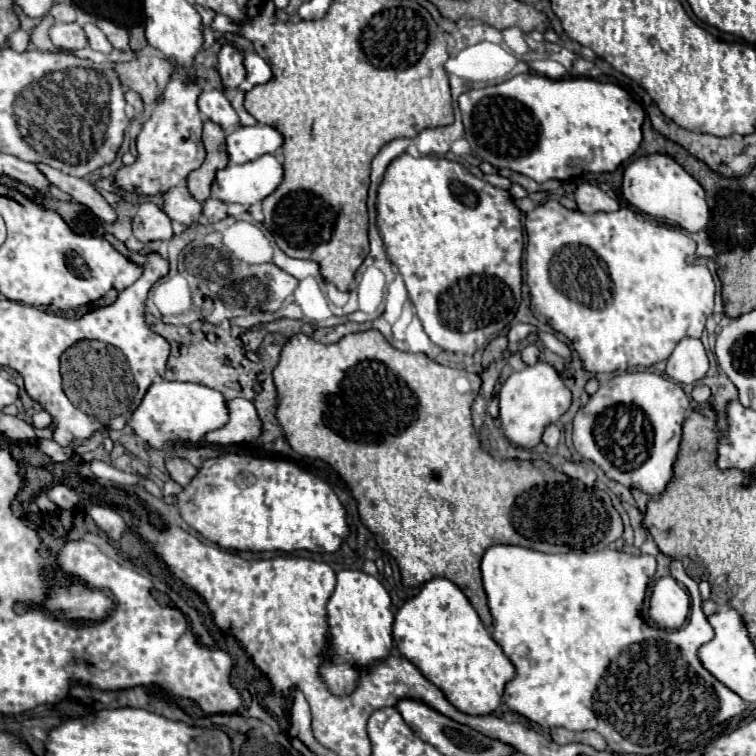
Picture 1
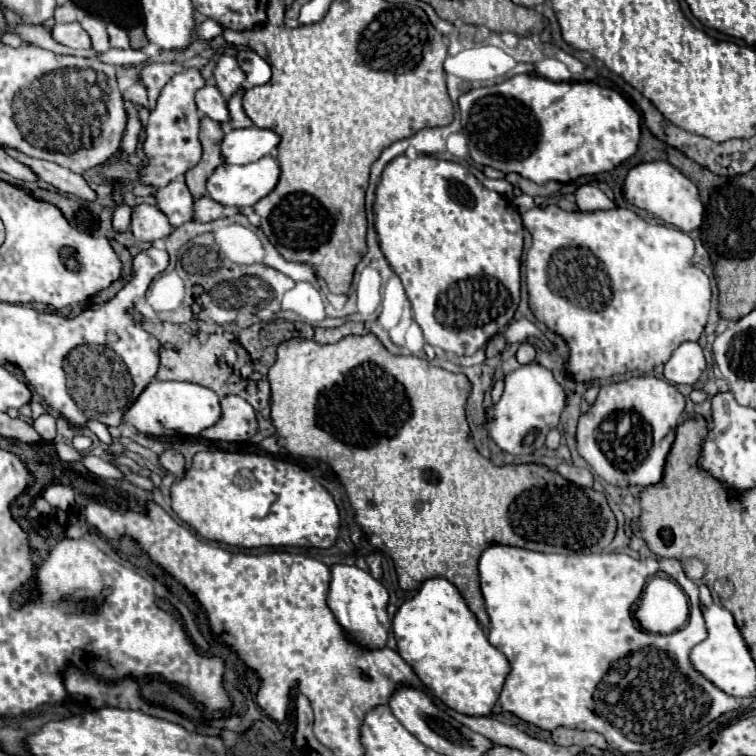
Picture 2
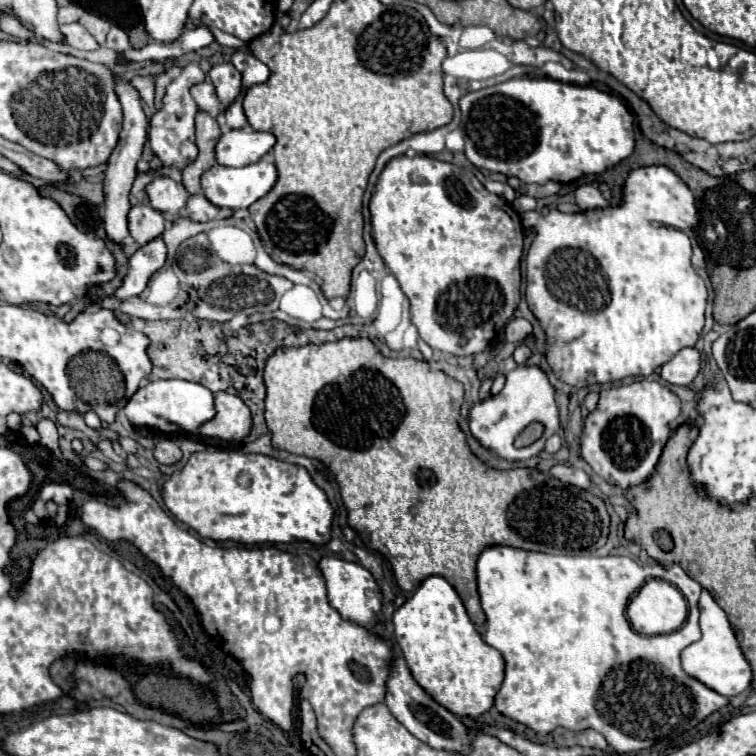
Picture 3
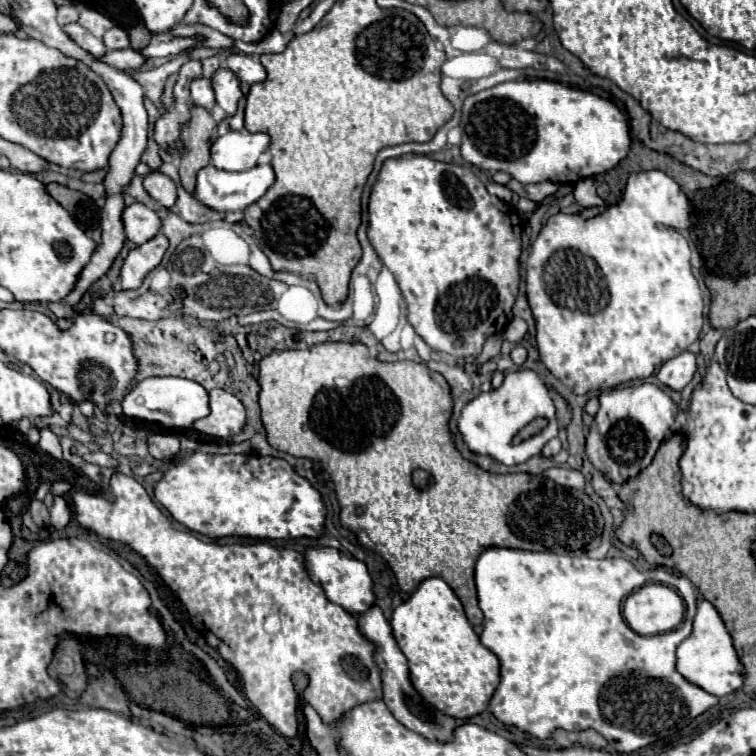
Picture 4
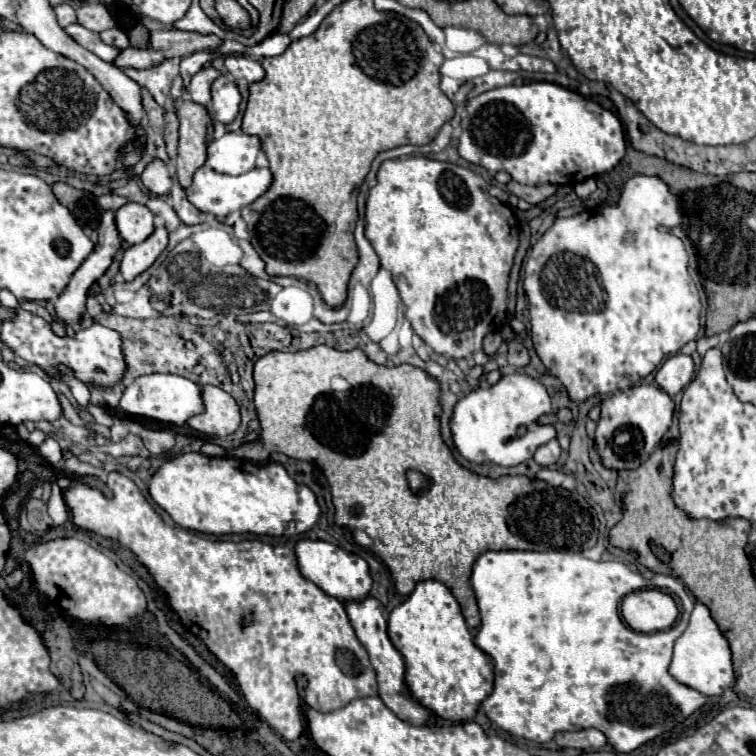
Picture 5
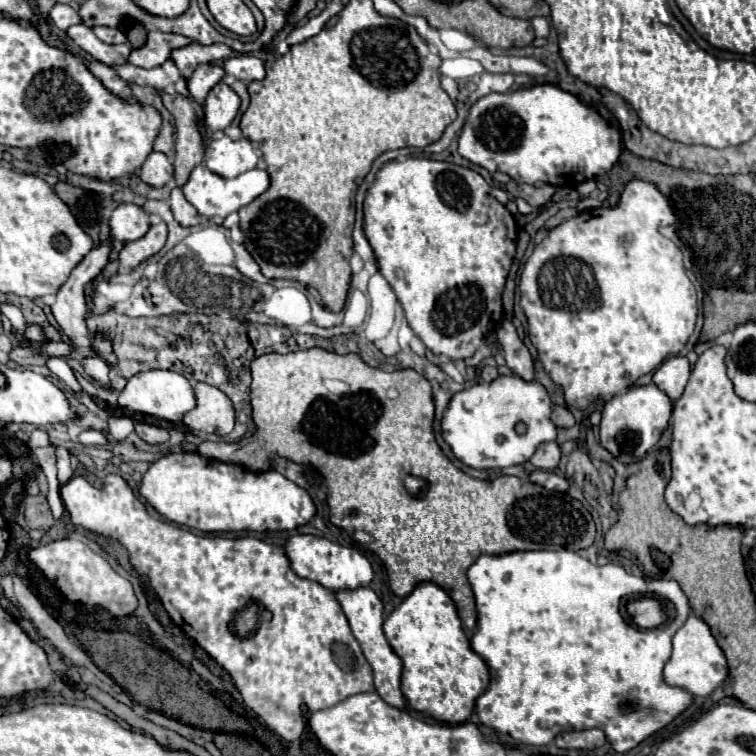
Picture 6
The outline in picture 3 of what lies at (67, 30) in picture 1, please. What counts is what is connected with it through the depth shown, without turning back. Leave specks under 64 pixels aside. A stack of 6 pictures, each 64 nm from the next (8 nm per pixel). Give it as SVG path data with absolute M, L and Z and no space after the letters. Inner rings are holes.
M76 22L74 24L62 24L60 34L64 36L64 42L74 46L74 48L80 48L80 50L96 50L98 48L92 34Z

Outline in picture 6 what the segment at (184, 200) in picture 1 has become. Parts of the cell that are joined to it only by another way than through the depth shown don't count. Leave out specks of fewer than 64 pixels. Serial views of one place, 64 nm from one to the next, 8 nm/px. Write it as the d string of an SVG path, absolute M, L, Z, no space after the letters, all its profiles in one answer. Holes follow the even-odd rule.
M150 152L140 168L140 178L152 188L164 188L172 178L172 162L160 152Z

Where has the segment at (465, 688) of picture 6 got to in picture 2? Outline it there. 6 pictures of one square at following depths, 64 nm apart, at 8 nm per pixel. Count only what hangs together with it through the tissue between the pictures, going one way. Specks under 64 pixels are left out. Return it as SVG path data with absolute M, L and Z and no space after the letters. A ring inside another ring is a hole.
M446 578L426 580L418 596L398 608L392 630L398 642L398 654L446 706L468 716L490 714L508 678L508 660L504 660L498 648L488 644L474 612L454 584Z

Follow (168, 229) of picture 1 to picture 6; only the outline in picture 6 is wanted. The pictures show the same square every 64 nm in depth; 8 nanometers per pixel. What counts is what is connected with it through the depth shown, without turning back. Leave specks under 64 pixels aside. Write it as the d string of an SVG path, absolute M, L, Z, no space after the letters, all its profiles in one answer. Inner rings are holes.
M120 204L110 216L110 234L114 240L140 240L150 228L150 216L138 204Z

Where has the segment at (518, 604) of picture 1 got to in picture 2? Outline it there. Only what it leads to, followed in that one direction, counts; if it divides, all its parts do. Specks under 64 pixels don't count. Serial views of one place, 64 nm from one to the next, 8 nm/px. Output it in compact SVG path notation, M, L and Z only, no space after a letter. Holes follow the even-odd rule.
M492 544L490 548L484 550L482 558L480 558L480 588L486 600L486 610L490 616L490 634L488 640L492 646L496 646L510 662L512 670L506 678L506 684L502 688L500 694L500 704L504 710L516 714L518 718L542 728L542 730L554 730L558 726L566 726L566 728L574 728L574 730L594 730L598 734L602 734L608 742L610 748L628 754L628 752L650 752L656 748L662 748L666 744L672 742L680 742L692 734L696 734L700 728L704 728L706 724L710 724L712 720L720 718L726 712L738 710L740 708L740 700L734 696L728 696L726 692L722 692L720 688L716 688L708 678L700 676L700 672L696 672L696 668L692 668L692 662L688 660L688 652L692 652L692 648L696 644L700 644L704 640L704 636L708 636L708 630L704 628L704 618L702 618L702 610L700 610L700 600L698 600L698 586L686 578L682 564L678 560L656 560L656 558L632 558L624 552L590 552L590 554L545 554L542 552L532 552L532 550L524 550L524 548L516 548L516 546L502 546L502 544ZM664 570L670 574L670 578L674 578L682 590L686 592L688 600L690 600L690 616L688 622L672 632L672 634L652 634L642 630L636 620L634 620L634 604L640 600L644 584L646 584L646 572L658 572Z

